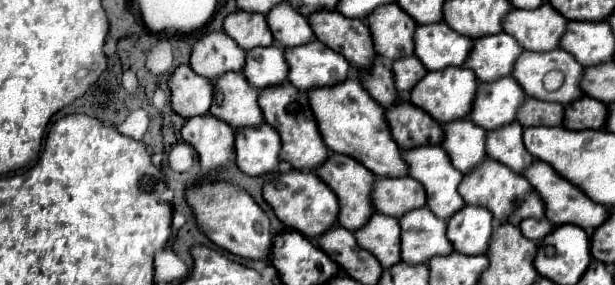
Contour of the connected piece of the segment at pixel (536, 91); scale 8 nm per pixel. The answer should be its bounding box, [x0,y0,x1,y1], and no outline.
[512,48,584,104]

